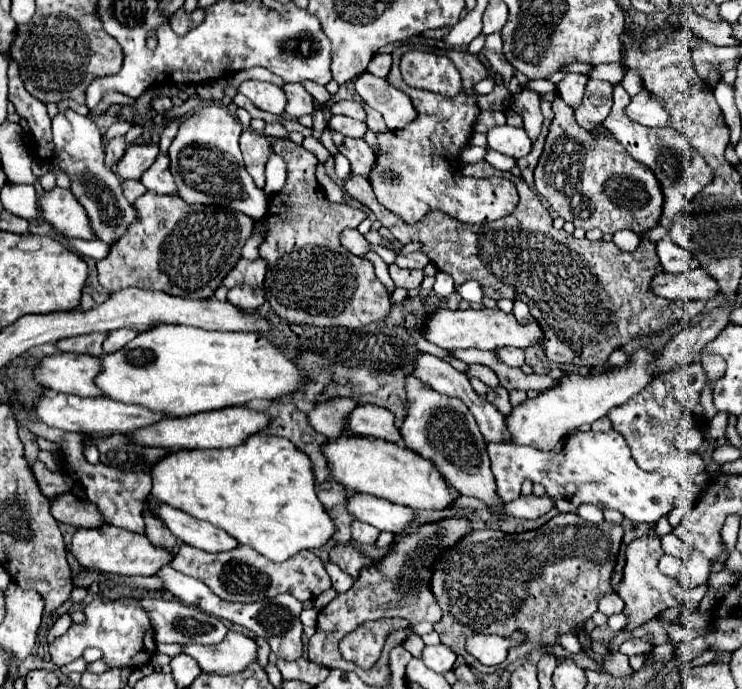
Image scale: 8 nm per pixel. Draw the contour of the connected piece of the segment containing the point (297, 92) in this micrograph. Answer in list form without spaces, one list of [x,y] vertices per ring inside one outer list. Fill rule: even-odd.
[[[291,83],[291,85],[285,85],[283,89],[287,95],[287,109],[285,109],[287,115],[291,115],[293,119],[299,119],[301,115],[313,113],[313,97],[305,91],[301,83]]]

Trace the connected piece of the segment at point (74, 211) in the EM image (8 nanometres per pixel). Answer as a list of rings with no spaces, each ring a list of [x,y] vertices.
[[[53,187],[51,191],[45,191],[39,197],[39,209],[43,213],[43,221],[47,221],[61,235],[75,239],[93,239],[85,209],[81,209],[79,201],[75,201],[69,189]]]

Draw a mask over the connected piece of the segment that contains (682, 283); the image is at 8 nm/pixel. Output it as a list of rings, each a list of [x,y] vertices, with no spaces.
[[[699,269],[689,273],[659,273],[653,279],[653,293],[659,293],[665,299],[703,299],[709,301],[719,295],[717,281]]]

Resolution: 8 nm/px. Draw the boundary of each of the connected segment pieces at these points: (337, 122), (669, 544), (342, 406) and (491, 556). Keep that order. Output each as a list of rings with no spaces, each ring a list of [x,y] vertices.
[[[333,115],[329,125],[347,137],[363,137],[367,133],[367,125],[363,121],[355,121],[355,119],[349,119],[343,115]]]
[[[667,533],[665,537],[661,537],[661,543],[663,543],[663,551],[669,553],[669,555],[675,555],[679,557],[681,561],[689,561],[689,547],[673,533]]]
[[[337,399],[337,401],[327,401],[327,403],[317,403],[315,411],[309,413],[309,421],[313,429],[317,429],[317,433],[323,433],[327,439],[337,439],[341,437],[341,433],[347,431],[347,417],[357,405],[359,403],[355,399]]]
[[[559,513],[551,521],[547,521],[543,527],[535,531],[525,533],[503,533],[503,531],[473,531],[467,533],[463,539],[459,539],[451,549],[443,551],[441,557],[433,563],[433,575],[429,581],[429,589],[439,603],[443,617],[439,623],[435,623],[435,631],[441,637],[441,643],[451,647],[457,655],[465,659],[469,667],[485,669],[485,665],[477,663],[475,657],[471,657],[465,651],[465,639],[473,633],[495,633],[501,637],[511,637],[513,631],[525,631],[527,639],[523,645],[509,647],[507,659],[497,665],[495,669],[505,669],[513,661],[521,661],[527,657],[527,653],[537,647],[541,649],[545,643],[553,647],[553,653],[557,659],[575,659],[585,669],[595,669],[595,663],[589,661],[583,655],[571,655],[563,647],[555,643],[555,637],[559,633],[573,633],[575,625],[583,625],[585,619],[589,619],[597,611],[597,597],[601,593],[611,593],[611,571],[615,567],[615,559],[619,553],[619,545],[623,539],[623,527],[613,523],[587,523],[581,517],[575,517],[575,513]]]

